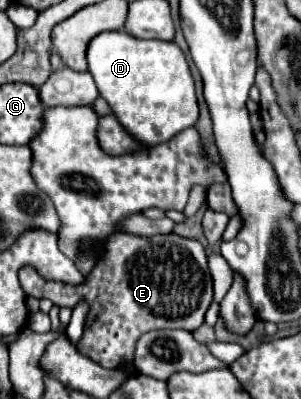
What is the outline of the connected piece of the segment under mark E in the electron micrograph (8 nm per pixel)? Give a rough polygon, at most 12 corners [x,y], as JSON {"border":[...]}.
{"border":[[112,235],[78,287],[18,275],[26,295],[88,301],[78,351],[132,361],[144,331],[198,329],[206,249]]}

